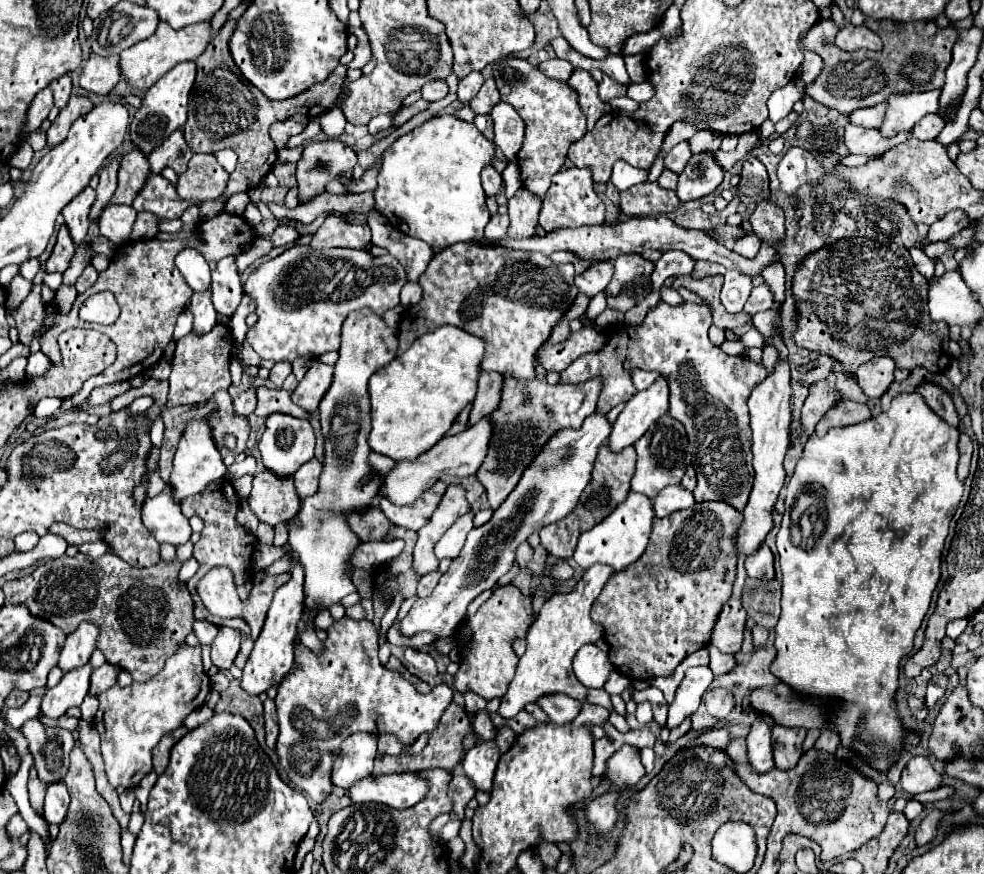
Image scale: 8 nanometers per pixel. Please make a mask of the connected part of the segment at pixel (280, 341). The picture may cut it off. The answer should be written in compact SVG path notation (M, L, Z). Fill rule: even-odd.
M295 245L275 259L265 261L247 277L243 289L255 301L259 319L255 327L247 331L245 339L261 359L271 361L285 359L291 363L299 357L313 359L329 351L339 351L345 315L363 307L375 315L383 315L387 309L399 305L399 291L405 283L405 269L391 255L373 257L365 249L313 249L309 245ZM327 277L333 281L329 283L333 293L331 287L329 293L323 293L323 281L327 281ZM313 287L319 289L315 297Z

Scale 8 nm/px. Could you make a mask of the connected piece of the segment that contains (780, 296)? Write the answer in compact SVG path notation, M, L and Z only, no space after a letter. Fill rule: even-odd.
M781 259L771 261L771 263L763 269L761 275L763 275L765 283L769 283L771 289L775 291L775 293L773 293L773 295L775 295L775 301L783 303L783 301L785 301L785 267L783 267Z

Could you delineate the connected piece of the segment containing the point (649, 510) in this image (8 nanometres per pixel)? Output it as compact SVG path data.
M631 491L627 499L621 503L621 507L617 507L609 517L605 517L593 529L581 533L575 555L573 555L575 563L585 571L595 563L611 565L617 571L627 569L631 563L635 563L645 553L649 545L649 537L651 537L653 517L655 517L653 501L647 495L639 495Z

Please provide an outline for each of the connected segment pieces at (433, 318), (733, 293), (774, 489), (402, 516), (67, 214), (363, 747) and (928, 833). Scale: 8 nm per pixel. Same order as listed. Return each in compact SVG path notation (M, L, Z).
M457 243L439 251L419 277L423 299L407 307L399 325L399 355L411 343L445 323L465 329L487 341L481 363L485 371L499 371L515 379L537 379L533 355L549 337L553 325L577 297L573 265L553 265L541 253L491 247L483 243Z
M727 271L725 273L725 283L721 289L721 303L729 313L739 313L743 311L745 301L749 299L749 293L753 289L753 279L749 275L741 275L737 271Z
M777 359L773 371L767 375L765 381L757 383L757 389L751 391L751 397L747 401L749 413L751 413L751 429L753 429L753 469L755 469L755 483L753 491L749 495L749 503L743 511L743 525L737 535L737 551L751 555L765 539L769 529L773 527L771 509L775 505L775 499L781 491L781 485L785 481L785 469L783 469L783 457L789 443L789 423L791 423L791 409L789 409L789 395L791 395L791 371L789 371L789 359Z
M437 481L429 491L425 491L421 495L421 499L417 499L413 505L395 505L389 499L379 501L379 507L383 509L383 513L387 515L387 519L399 527L405 529L413 529L419 531L433 515L433 511L437 509L443 493L445 493L447 485L443 481Z
M85 187L85 191L81 191L81 195L77 195L71 203L67 203L63 207L63 217L65 217L65 225L71 231L73 243L79 245L89 229L89 209L95 201L95 189L93 187Z
M357 733L341 743L341 755L335 761L331 781L337 787L349 789L357 779L371 775L377 757L377 735Z
M933 811L925 817L923 825L919 825L915 831L915 843L917 845L927 845L935 837L935 827L937 827L937 821L941 819L941 815L943 815L941 811Z

